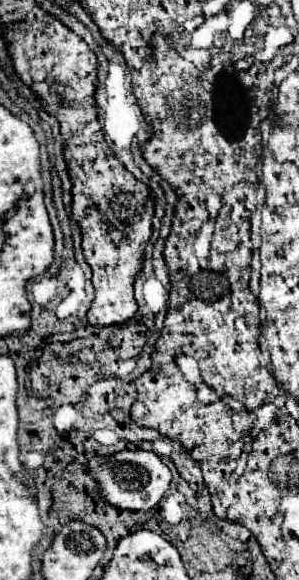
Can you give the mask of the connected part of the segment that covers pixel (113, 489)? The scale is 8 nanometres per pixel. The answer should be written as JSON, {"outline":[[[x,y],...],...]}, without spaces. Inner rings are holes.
{"outline":[[[130,450],[130,452],[118,452],[110,456],[94,456],[88,466],[88,474],[94,476],[102,498],[120,508],[120,510],[150,510],[154,508],[162,494],[168,490],[168,484],[172,480],[170,468],[156,456],[154,452],[144,450]]]}

